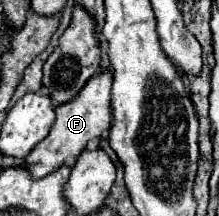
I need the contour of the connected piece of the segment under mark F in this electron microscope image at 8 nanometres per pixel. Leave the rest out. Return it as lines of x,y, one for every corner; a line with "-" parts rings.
102,71
84,85
84,89
76,95
76,99
72,99
70,103
60,105
56,109
56,121
54,121
48,137
42,143
38,143
24,161
24,167
32,173
32,179
42,179
42,177
50,175
52,171
60,169
62,165
72,167
76,163
78,155
88,147
88,143
92,139
100,137
102,131
106,131
110,127
110,119
112,119
110,85
112,85
112,73

